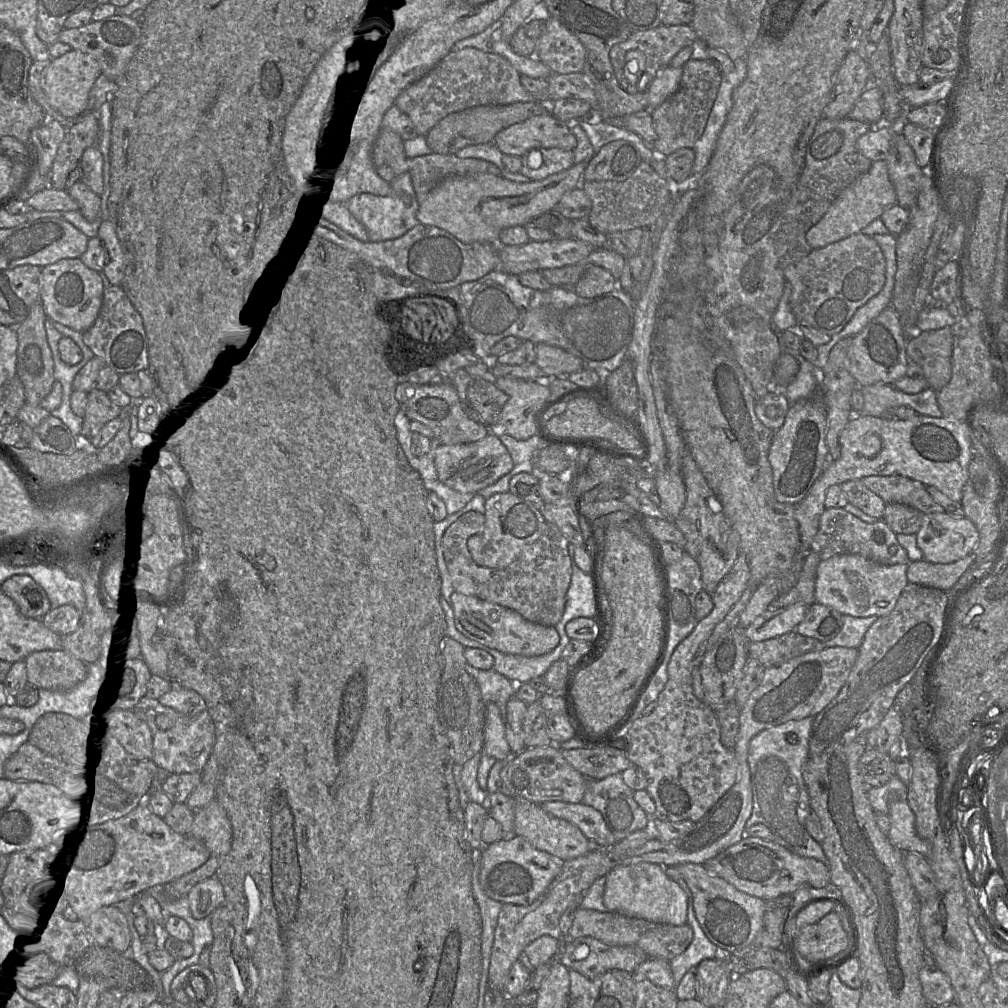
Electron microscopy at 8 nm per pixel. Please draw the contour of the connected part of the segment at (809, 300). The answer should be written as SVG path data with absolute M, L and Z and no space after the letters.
M861 233L851 235L812 252L784 269L792 286L790 307L798 322L830 337L839 333L855 312L877 295L885 284L886 262L872 238Z

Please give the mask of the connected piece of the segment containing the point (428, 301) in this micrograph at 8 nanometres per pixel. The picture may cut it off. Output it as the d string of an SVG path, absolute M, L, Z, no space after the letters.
M412 296L402 306L401 325L416 340L441 343L456 331L457 315L452 305L439 296Z

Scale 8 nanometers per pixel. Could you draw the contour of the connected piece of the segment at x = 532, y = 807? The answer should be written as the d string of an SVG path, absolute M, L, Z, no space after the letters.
M523 798L513 799L514 834L525 838L536 849L550 854L560 862L583 856L593 849L594 845L575 825L547 814L538 804Z

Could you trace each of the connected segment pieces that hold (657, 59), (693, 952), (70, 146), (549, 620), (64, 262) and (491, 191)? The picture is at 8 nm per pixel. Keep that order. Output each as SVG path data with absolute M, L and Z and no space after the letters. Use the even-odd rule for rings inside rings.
M661 24L650 30L633 32L628 39L616 44L610 50L610 62L619 86L629 94L637 94L647 91L656 74L668 66L673 57L683 48L691 46L695 39L696 32L691 25L665 26ZM631 50L640 50L646 56L645 69L635 84L629 83L624 75L624 60L626 54Z
M666 875L674 880L687 896L687 923L693 931L693 939L684 952L669 960L671 972L675 982L675 986L681 981L686 972L694 970L696 966L705 959L715 958L715 953L718 948L705 935L700 927L693 909L692 893L688 886L685 886L680 880L674 879L671 875Z
M88 112L73 120L67 127L50 172L53 189L65 189L70 171L80 163L85 149L97 143L99 122L97 112Z
M469 511L445 530L441 544L454 590L512 609L530 622L555 627L563 616L572 575L567 538L555 524L546 522L541 536L525 547L513 563L504 569L486 568L473 561L467 548L469 537L482 532L484 523L484 513Z
M65 258L42 268L41 303L52 321L75 331L84 332L96 321L103 302L104 285L100 273L87 267L80 258Z
M577 163L542 180L523 183L489 173L451 175L439 182L418 203L416 219L419 224L447 231L462 243L498 244L503 229L524 226L533 218L554 209L567 191L579 187L587 163Z

